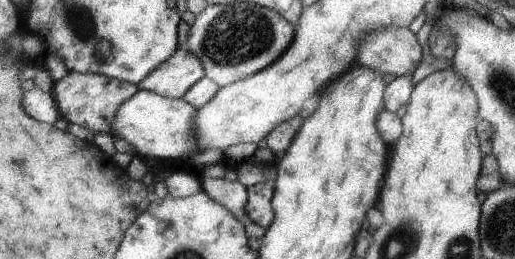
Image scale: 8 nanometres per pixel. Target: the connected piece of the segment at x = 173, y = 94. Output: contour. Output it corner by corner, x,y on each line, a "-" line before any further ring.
178,49
169,60
151,72
145,80
137,84
138,90
155,92
159,96
182,99
204,74
203,64
193,52

